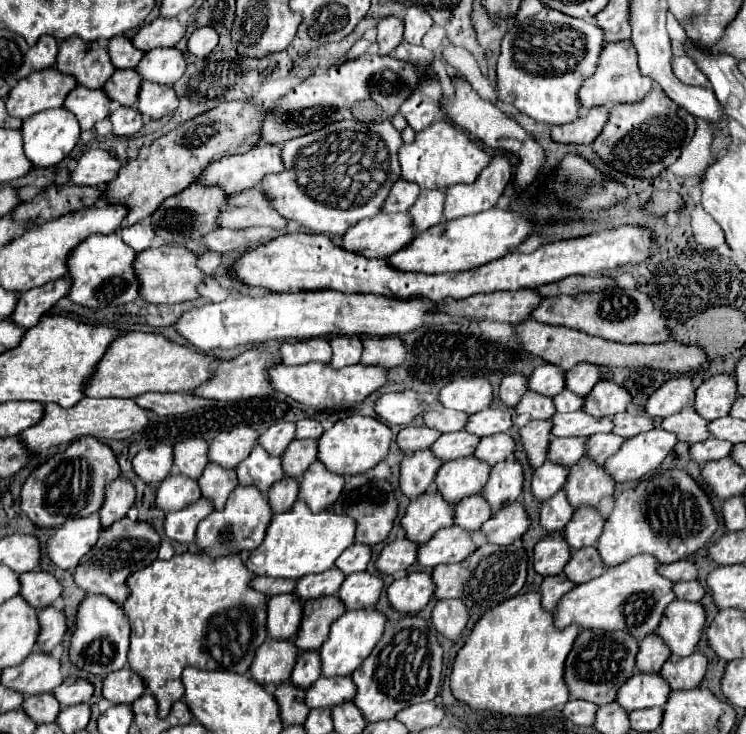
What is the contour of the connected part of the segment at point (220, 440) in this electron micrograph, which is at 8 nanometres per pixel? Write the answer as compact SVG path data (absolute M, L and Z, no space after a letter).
M237 426L231 432L221 432L211 440L207 456L211 462L223 468L235 468L249 456L257 444L257 436L259 434L249 426Z

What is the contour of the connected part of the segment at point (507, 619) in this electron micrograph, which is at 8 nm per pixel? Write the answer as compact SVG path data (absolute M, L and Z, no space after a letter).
M537 592L515 596L495 606L487 614L483 614L479 622L475 624L475 628L471 630L467 642L457 652L455 662L453 662L453 670L449 676L451 694L473 710L489 710L489 712L507 714L507 716L537 716L545 710L565 704L569 700L569 692L563 682L563 662L577 634L579 634L577 626L555 630L553 616L551 612L541 610Z

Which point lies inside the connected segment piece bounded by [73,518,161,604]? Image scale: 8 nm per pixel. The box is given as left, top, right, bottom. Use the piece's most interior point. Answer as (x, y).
(127, 546)

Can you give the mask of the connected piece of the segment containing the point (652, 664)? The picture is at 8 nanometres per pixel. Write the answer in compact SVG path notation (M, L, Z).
M651 634L641 640L635 666L645 674L655 674L659 672L659 666L663 666L663 662L669 656L671 652L667 652L667 646L663 646L663 640L657 634Z

